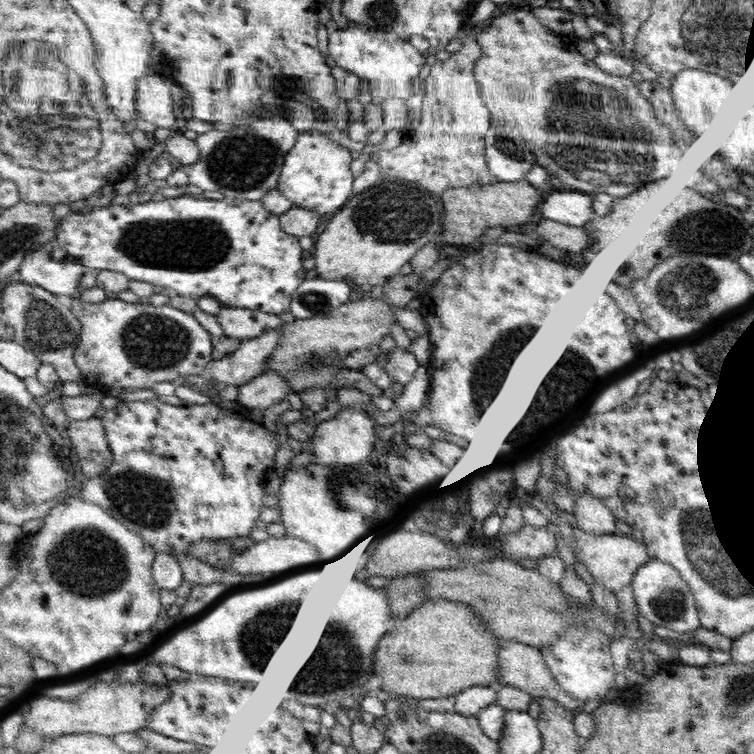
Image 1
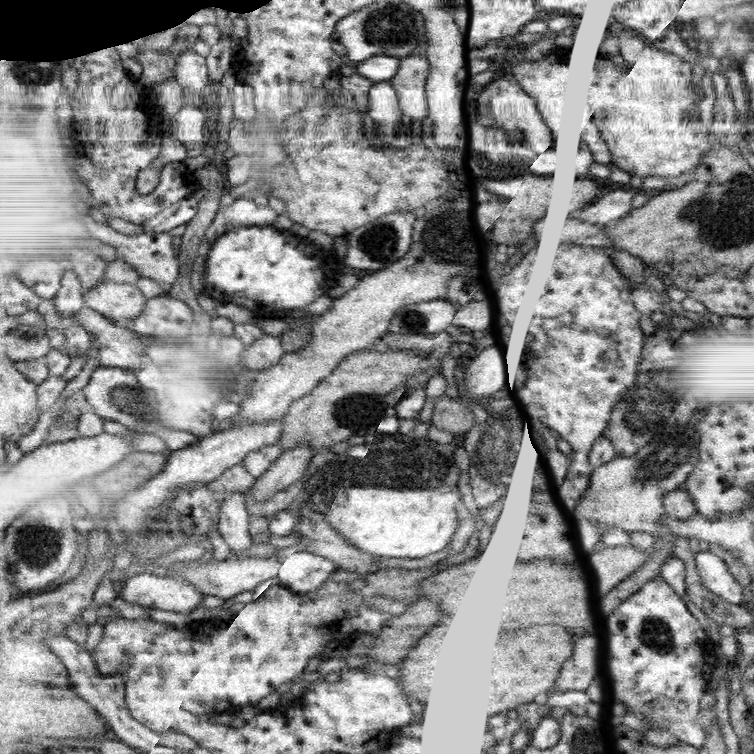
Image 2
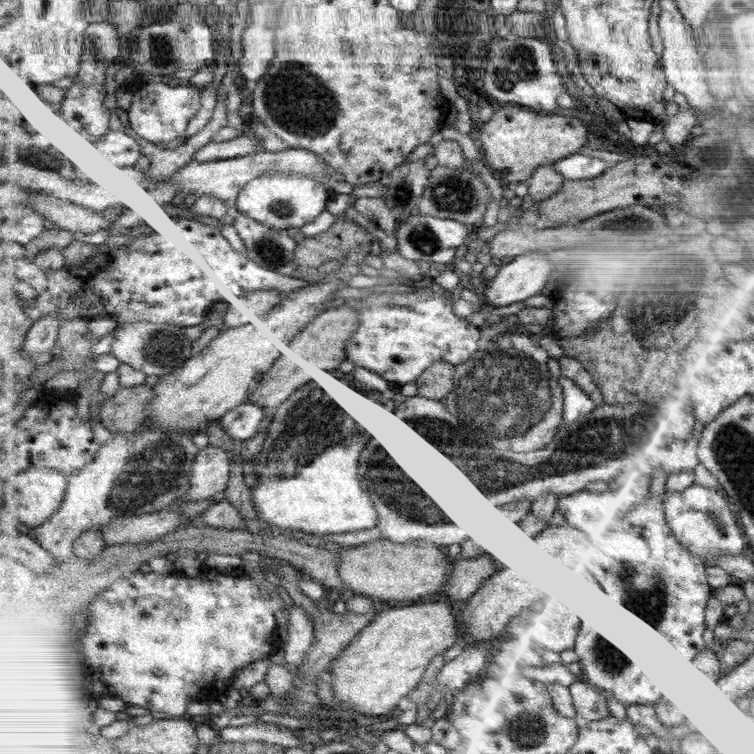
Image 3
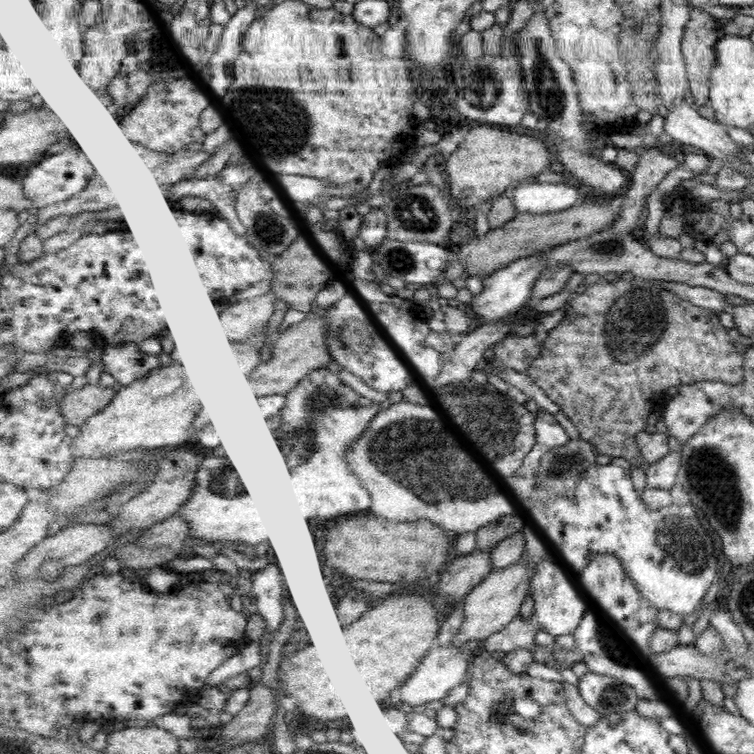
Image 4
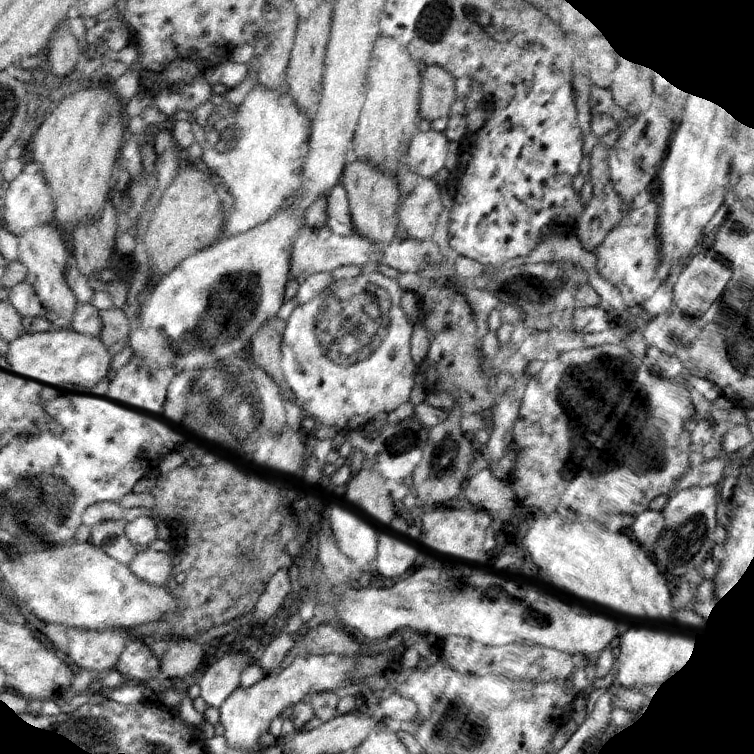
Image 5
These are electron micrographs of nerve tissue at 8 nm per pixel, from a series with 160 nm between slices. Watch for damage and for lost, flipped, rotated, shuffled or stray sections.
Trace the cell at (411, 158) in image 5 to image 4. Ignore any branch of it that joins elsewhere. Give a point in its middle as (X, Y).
(126, 362)

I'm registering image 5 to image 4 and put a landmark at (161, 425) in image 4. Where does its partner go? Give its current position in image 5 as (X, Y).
(373, 149)

